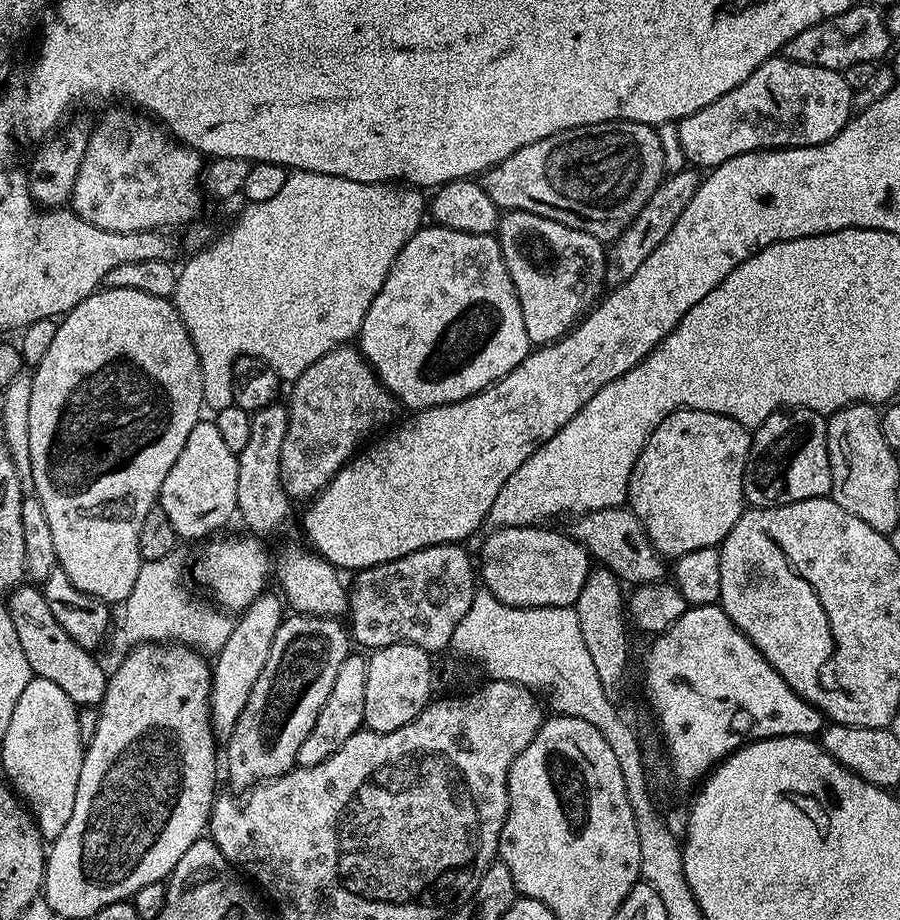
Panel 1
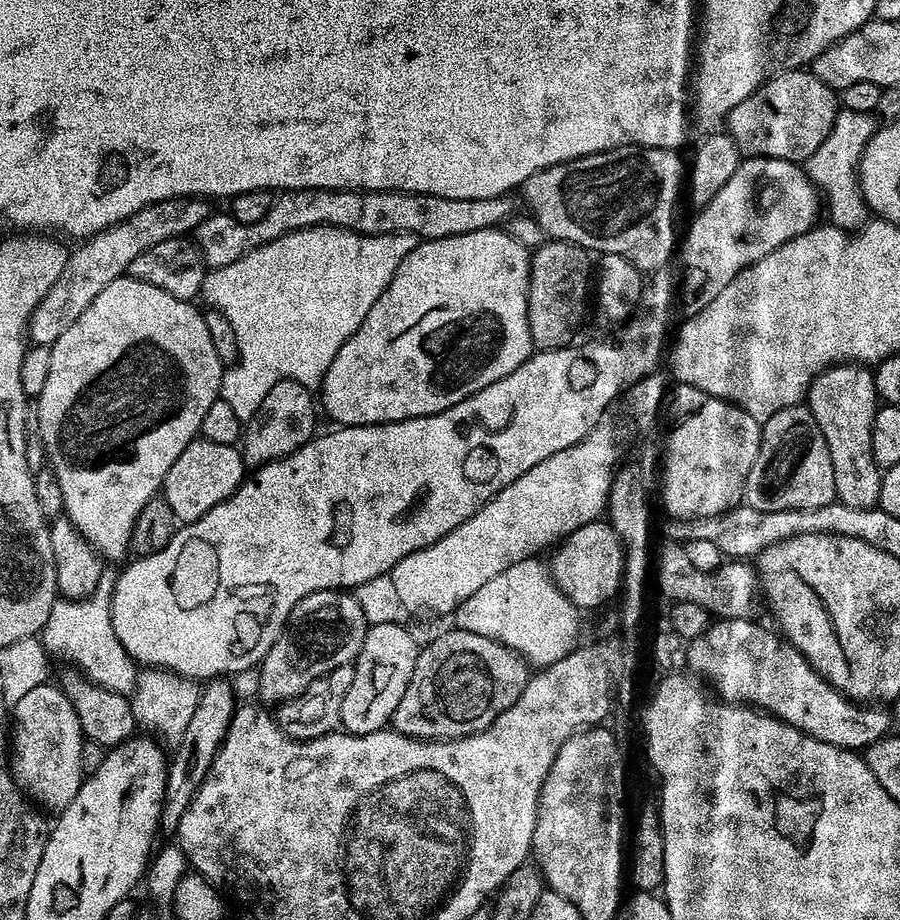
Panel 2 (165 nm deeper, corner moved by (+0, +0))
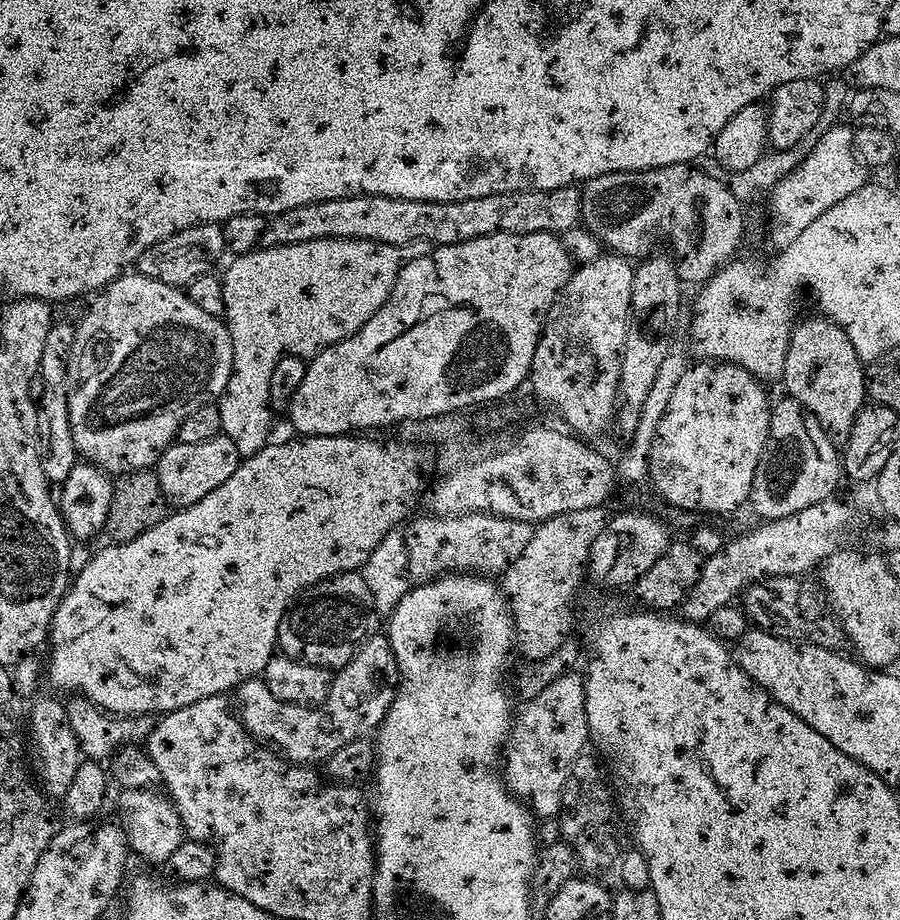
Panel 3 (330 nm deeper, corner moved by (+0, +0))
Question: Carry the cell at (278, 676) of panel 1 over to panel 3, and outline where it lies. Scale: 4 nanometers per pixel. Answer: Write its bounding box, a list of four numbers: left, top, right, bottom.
[276,572,378,670]

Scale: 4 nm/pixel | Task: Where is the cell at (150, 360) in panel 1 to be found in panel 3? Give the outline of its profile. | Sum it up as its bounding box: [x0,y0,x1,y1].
[68,270,234,474]

